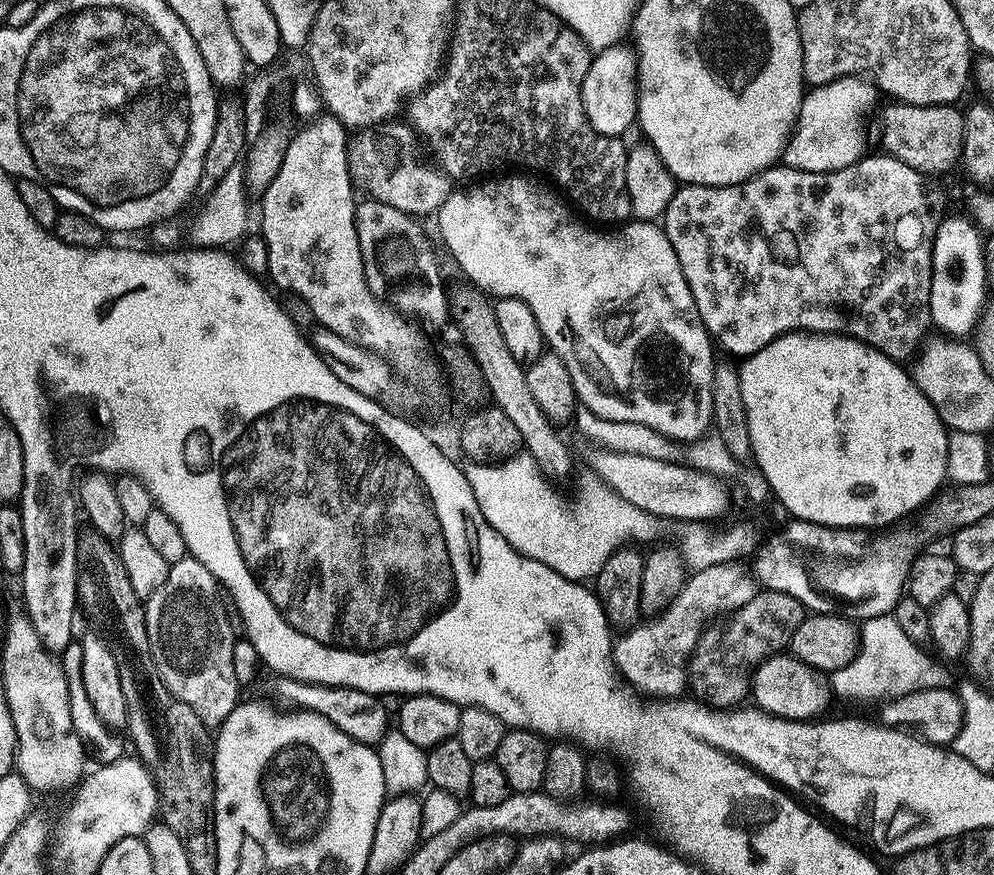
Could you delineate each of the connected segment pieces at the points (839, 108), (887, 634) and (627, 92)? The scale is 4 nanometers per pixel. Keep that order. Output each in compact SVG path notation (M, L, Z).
M855 76L809 87L804 93L804 101L800 103L800 112L791 126L787 143L783 146L783 163L803 172L833 172L861 159L866 149L860 122L876 96L877 89L871 83Z
M889 614L880 617L870 617L863 621L860 633L860 649L856 652L856 657L842 670L831 673L830 688L833 693L840 696L850 696L854 700L878 700L891 698L893 696L905 696L911 692L917 692L923 688L937 687L936 664L923 652L921 645L917 641L911 640L902 630L902 626L896 621L895 615Z
M624 46L607 48L591 57L586 78L582 82L580 102L584 107L587 127L597 136L620 138L628 127L633 127L636 116L636 93L634 77L634 56Z

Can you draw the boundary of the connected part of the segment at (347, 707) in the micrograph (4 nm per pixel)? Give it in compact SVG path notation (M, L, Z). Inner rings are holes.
M276 674L271 677L272 692L288 706L313 712L329 720L342 734L354 738L369 746L379 745L385 733L390 730L390 713L384 709L379 695L363 692L357 688L347 688L344 684L311 684L305 680L296 680L292 676Z

